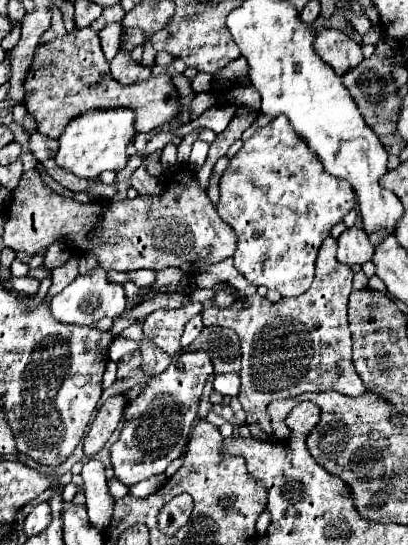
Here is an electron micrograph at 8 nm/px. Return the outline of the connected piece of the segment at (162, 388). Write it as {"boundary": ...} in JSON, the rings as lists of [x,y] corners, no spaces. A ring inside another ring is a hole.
{"boundary":[[[205,351],[179,353],[163,373],[147,381],[139,397],[129,401],[121,435],[113,443],[109,455],[115,477],[123,485],[131,487],[151,475],[163,473],[167,465],[181,455],[197,417],[203,387],[211,375],[215,375],[215,371]]]}

